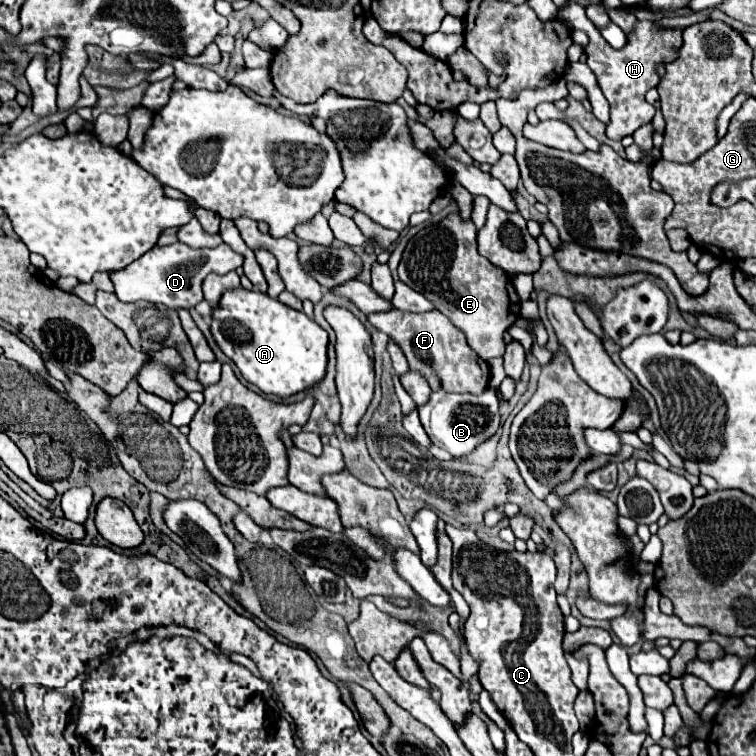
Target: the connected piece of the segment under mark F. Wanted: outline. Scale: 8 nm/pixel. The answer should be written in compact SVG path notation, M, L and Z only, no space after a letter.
M437 309L427 313L383 311L369 313L369 323L387 333L405 353L409 367L425 377L431 389L445 389L449 393L481 395L489 383L489 365L469 347L465 335Z

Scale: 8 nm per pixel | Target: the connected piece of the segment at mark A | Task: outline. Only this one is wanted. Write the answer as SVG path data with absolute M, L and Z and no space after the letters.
M243 287L225 291L219 307L213 309L211 333L241 375L267 395L291 397L321 383L327 373L327 331L303 311L295 311L265 293Z

